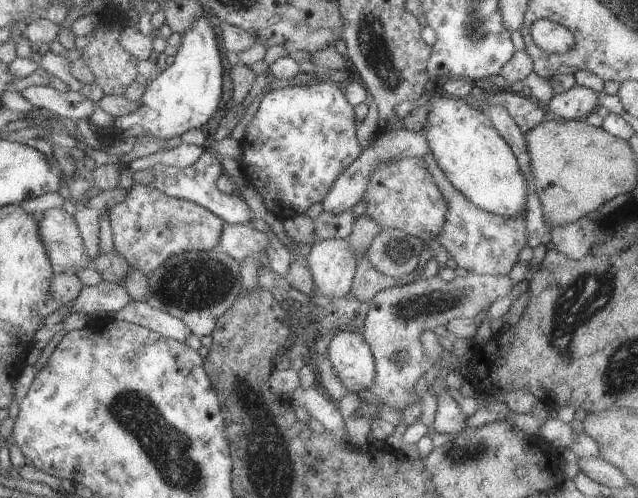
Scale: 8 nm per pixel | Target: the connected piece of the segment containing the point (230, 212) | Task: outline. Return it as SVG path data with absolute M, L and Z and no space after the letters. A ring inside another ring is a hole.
M205 149L202 156L192 166L183 169L166 165L154 165L151 167L155 176L155 181L152 185L168 196L188 199L202 205L210 212L217 214L228 225L250 226L250 221L254 219L254 213L239 193L226 194L217 187L218 177L225 170L220 162L220 156L214 154L212 150L210 152L207 151L208 149Z

